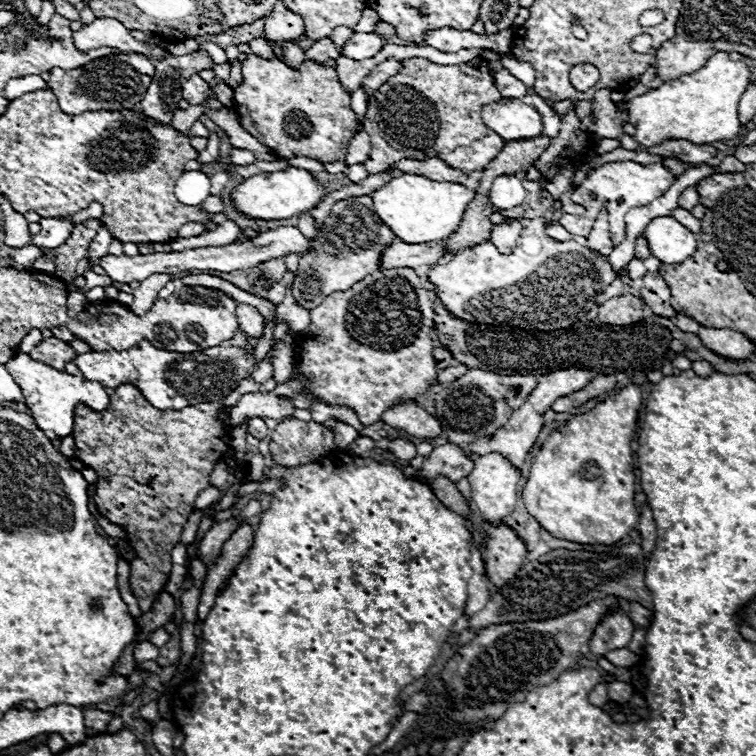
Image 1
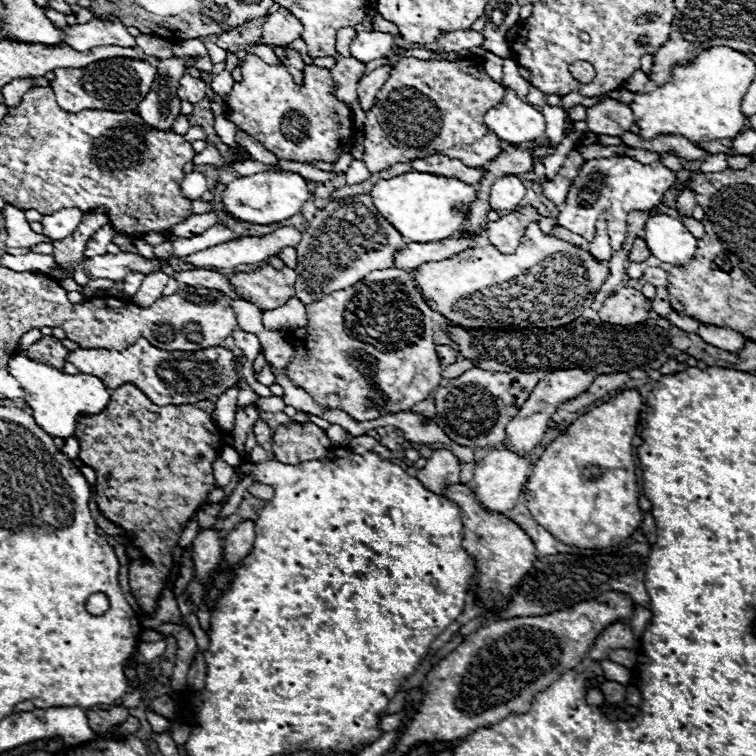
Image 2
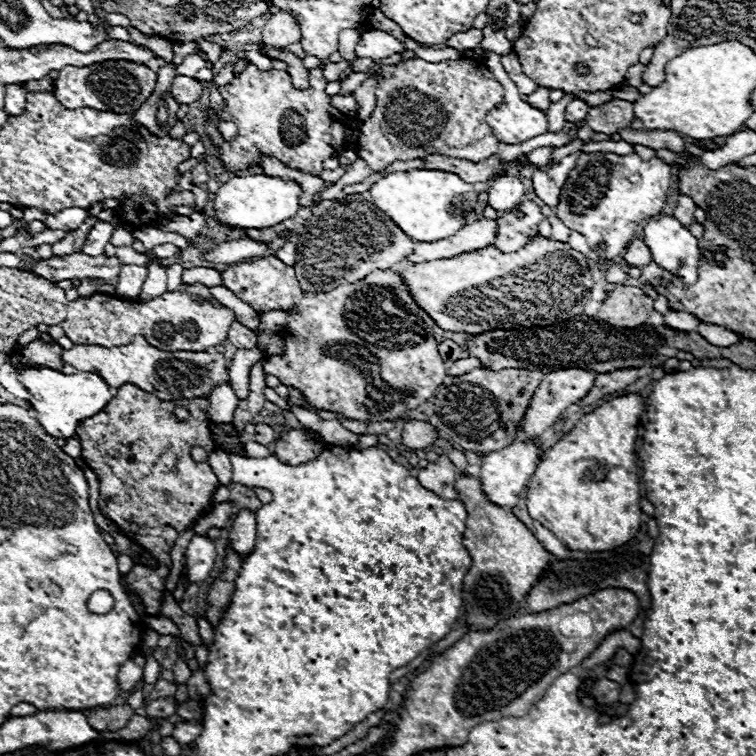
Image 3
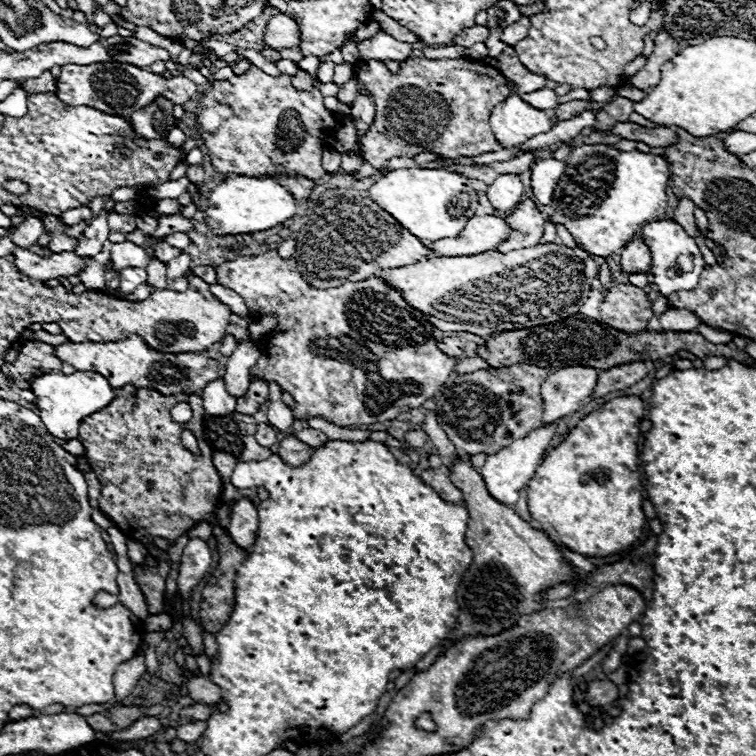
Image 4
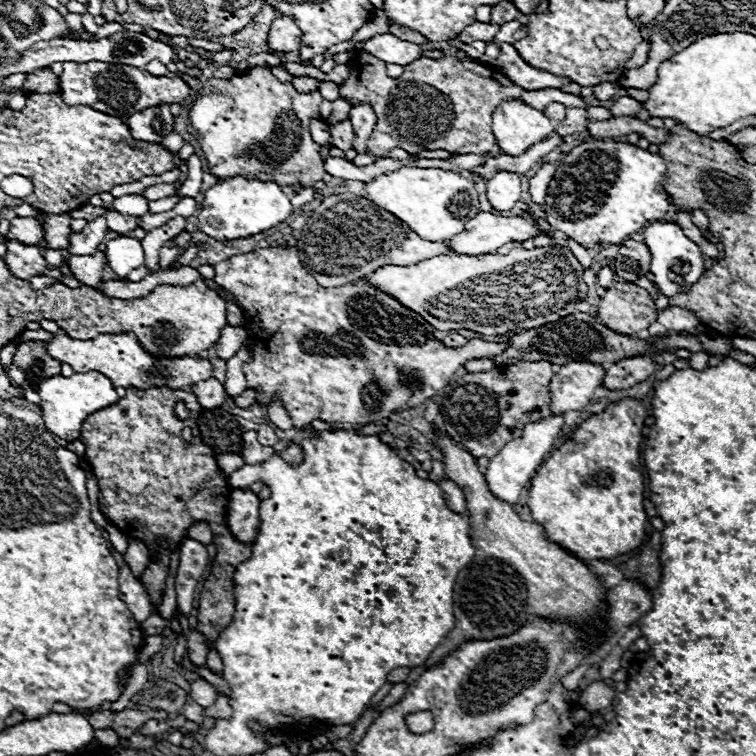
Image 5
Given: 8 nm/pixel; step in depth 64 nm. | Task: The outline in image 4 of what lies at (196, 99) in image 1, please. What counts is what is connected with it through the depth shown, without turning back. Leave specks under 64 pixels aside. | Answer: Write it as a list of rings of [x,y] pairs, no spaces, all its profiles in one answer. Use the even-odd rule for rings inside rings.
[[[118,62],[88,64],[88,66],[66,64],[62,68],[62,74],[58,76],[56,86],[58,86],[56,96],[68,106],[90,106],[100,112],[122,116],[122,118],[128,118],[134,110],[140,110],[146,104],[152,104],[158,96],[164,96],[164,98],[172,100],[174,104],[184,104],[194,94],[198,94],[196,84],[184,76],[162,78],[148,70],[134,68],[130,64],[118,64]]]

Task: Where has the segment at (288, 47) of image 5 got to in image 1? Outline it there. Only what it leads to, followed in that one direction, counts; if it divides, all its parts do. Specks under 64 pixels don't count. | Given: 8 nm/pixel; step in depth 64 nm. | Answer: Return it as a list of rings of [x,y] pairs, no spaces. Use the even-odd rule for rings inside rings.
[[[282,2],[274,6],[270,16],[266,16],[264,24],[264,38],[268,42],[282,42],[282,40],[296,40],[304,34],[304,20],[296,12],[290,12]]]

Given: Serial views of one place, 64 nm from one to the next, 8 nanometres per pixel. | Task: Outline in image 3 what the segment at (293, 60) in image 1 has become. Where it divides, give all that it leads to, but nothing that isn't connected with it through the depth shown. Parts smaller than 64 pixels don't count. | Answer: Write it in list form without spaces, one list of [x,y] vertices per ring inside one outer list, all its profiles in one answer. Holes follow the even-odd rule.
[[[266,46],[260,52],[270,56],[270,58],[274,58],[274,60],[284,60],[288,64],[288,72],[292,76],[294,88],[298,88],[298,90],[306,90],[308,88],[308,70],[302,66],[302,60],[298,56],[282,52],[282,50],[276,50],[276,48],[266,48]]]

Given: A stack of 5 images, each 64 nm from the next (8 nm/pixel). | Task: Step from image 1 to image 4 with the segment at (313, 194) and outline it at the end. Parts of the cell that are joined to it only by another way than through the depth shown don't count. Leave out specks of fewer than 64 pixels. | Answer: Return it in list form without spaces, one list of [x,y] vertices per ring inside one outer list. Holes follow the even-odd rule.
[[[230,176],[218,184],[206,200],[206,224],[212,234],[252,234],[274,228],[296,214],[294,196],[280,186],[274,178],[250,178],[250,176]]]

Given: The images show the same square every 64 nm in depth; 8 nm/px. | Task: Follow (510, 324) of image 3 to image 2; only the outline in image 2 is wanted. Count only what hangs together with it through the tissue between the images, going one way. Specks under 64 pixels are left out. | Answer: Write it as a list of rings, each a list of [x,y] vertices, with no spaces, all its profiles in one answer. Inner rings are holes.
[[[532,222],[514,254],[502,254],[496,250],[496,246],[486,244],[478,248],[468,248],[448,260],[422,264],[418,268],[412,268],[410,274],[430,308],[442,314],[448,324],[474,330],[488,326],[500,328],[500,324],[514,324],[524,328],[554,328],[562,326],[562,316],[580,306],[580,286],[584,286],[588,292],[596,292],[602,286],[608,276],[608,266],[606,262],[598,262],[592,254],[574,248],[570,242],[542,234],[538,222]]]

